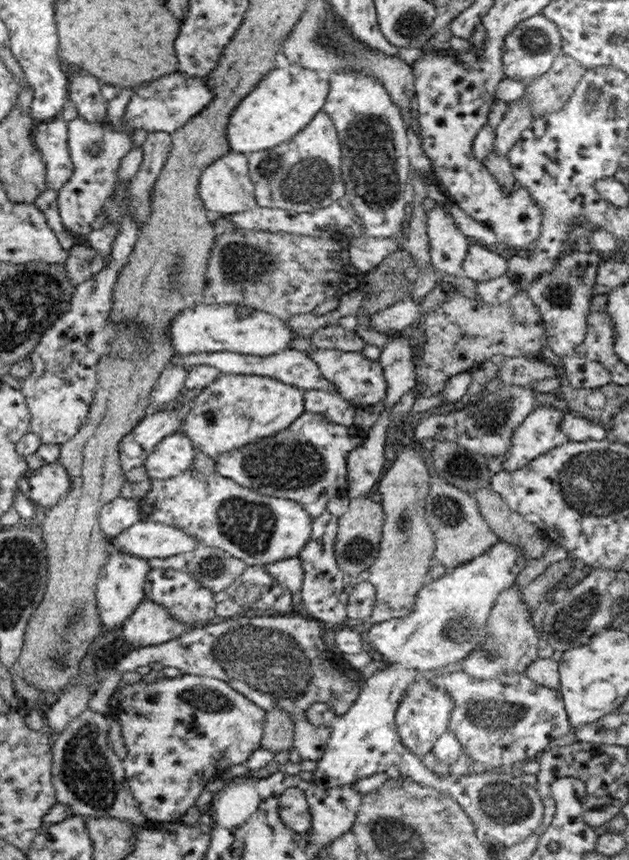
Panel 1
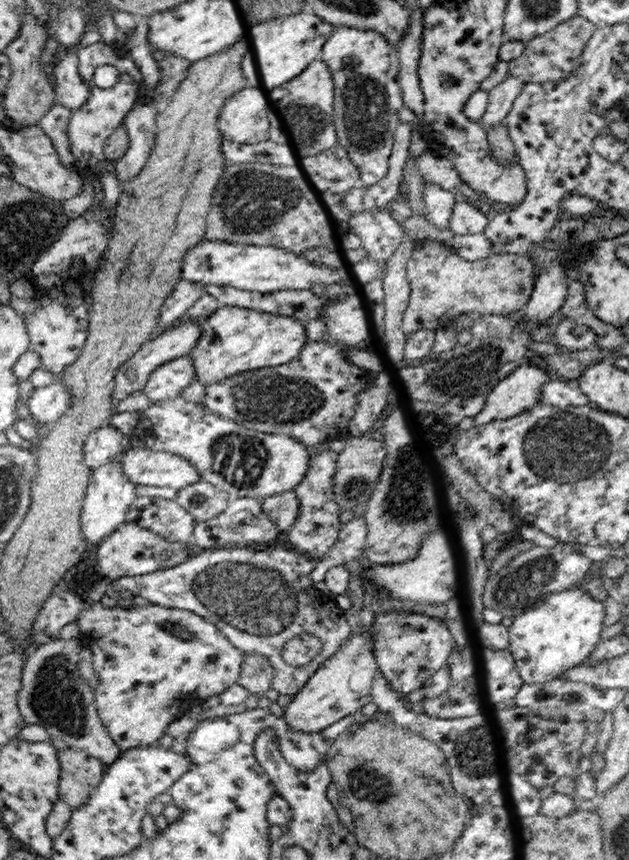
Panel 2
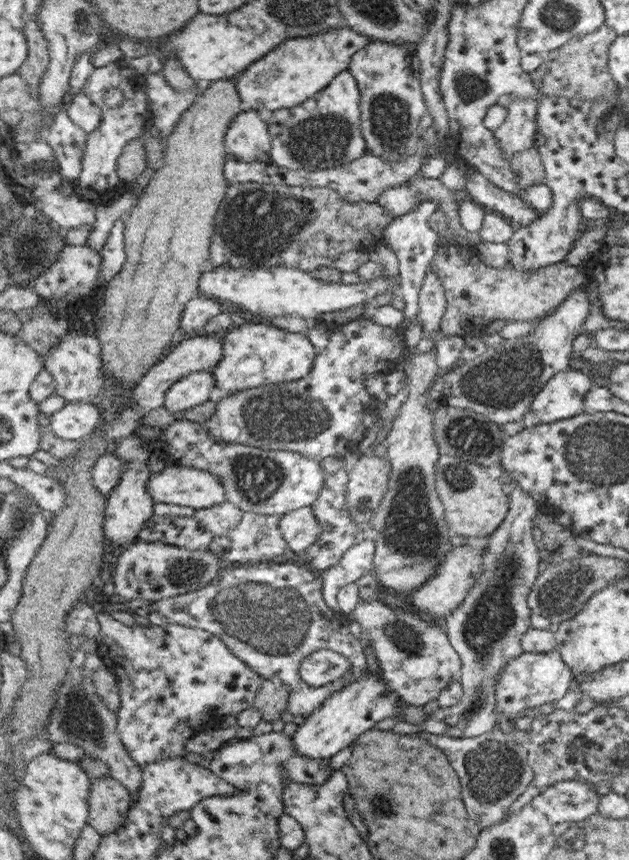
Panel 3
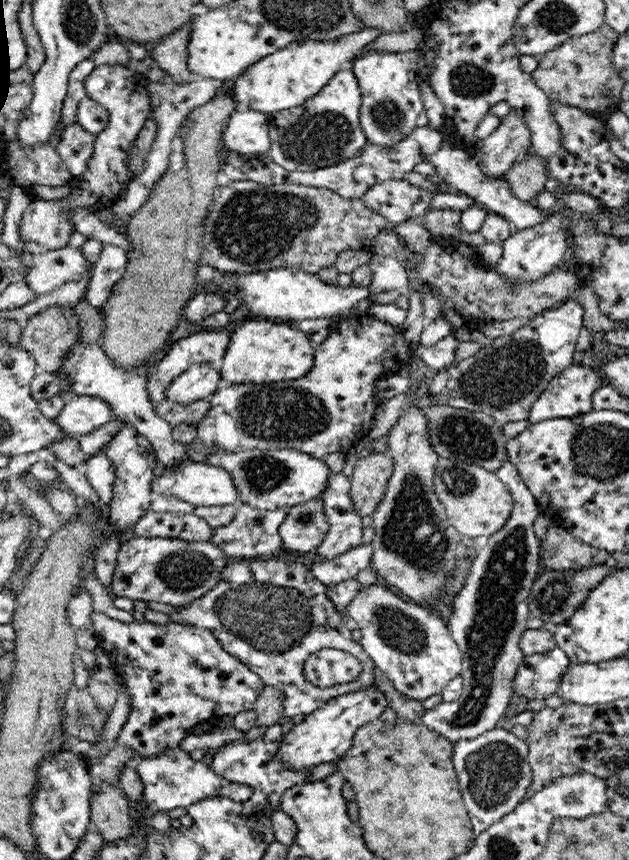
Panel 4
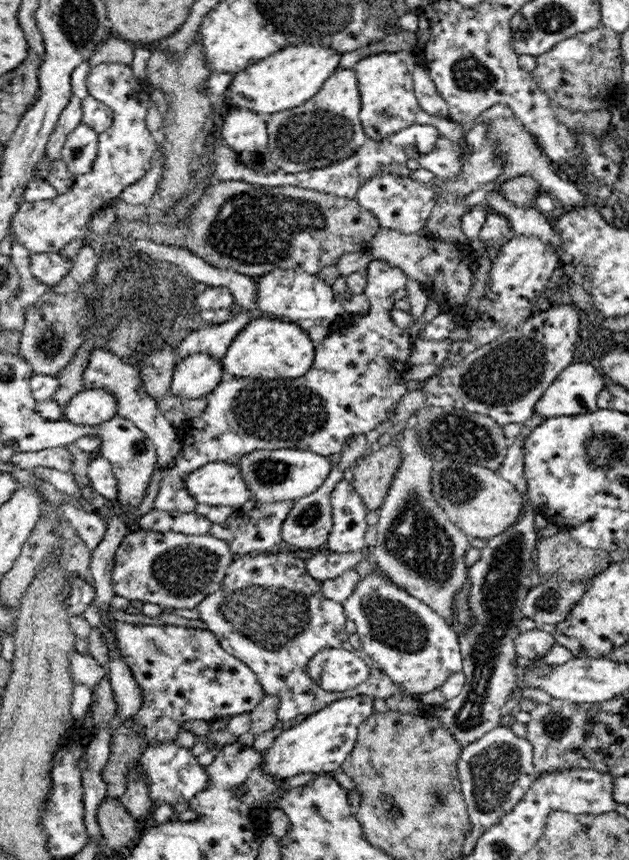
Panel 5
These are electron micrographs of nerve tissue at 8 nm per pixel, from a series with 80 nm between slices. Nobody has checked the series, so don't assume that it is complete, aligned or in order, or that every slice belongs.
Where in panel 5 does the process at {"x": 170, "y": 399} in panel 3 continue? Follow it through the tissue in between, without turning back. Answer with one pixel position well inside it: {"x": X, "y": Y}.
{"x": 197, "y": 376}

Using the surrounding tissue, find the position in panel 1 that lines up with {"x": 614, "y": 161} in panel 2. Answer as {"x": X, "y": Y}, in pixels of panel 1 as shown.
{"x": 618, "y": 197}

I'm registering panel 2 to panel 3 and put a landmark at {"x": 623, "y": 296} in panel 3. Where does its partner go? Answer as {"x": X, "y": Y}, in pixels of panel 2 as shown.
{"x": 595, "y": 288}

